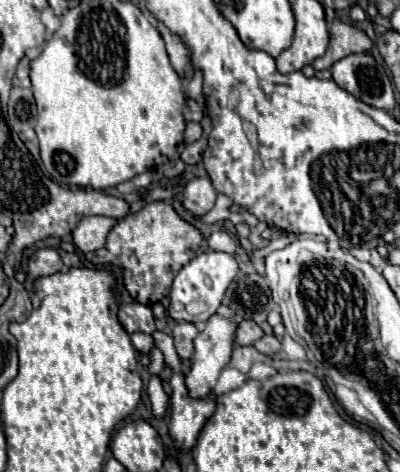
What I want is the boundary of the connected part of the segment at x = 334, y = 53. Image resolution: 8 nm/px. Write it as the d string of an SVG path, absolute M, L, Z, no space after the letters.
M334 20L330 24L328 50L322 58L314 60L312 66L316 70L324 70L324 68L330 68L336 60L340 60L348 54L364 52L364 50L370 50L370 48L372 48L372 40L360 28L356 28L352 24L346 24L342 20Z

